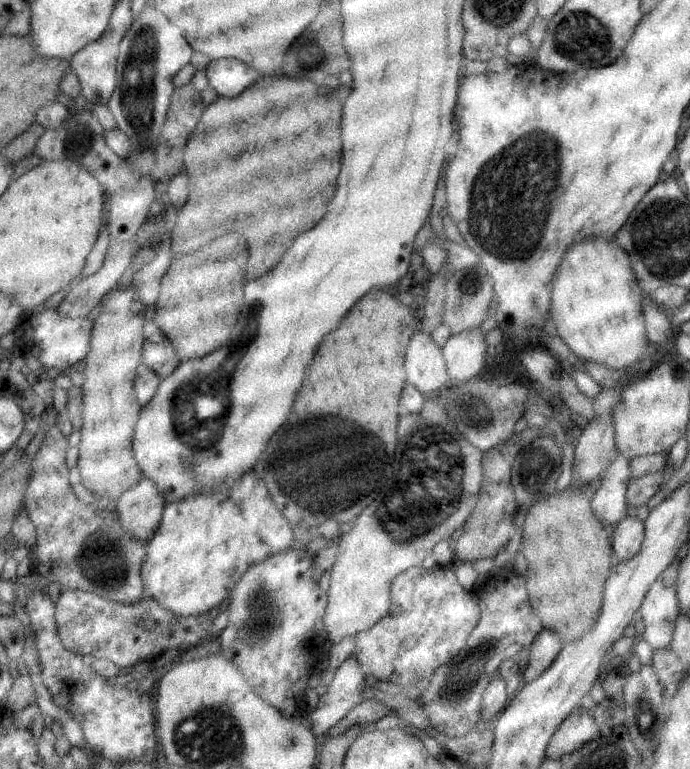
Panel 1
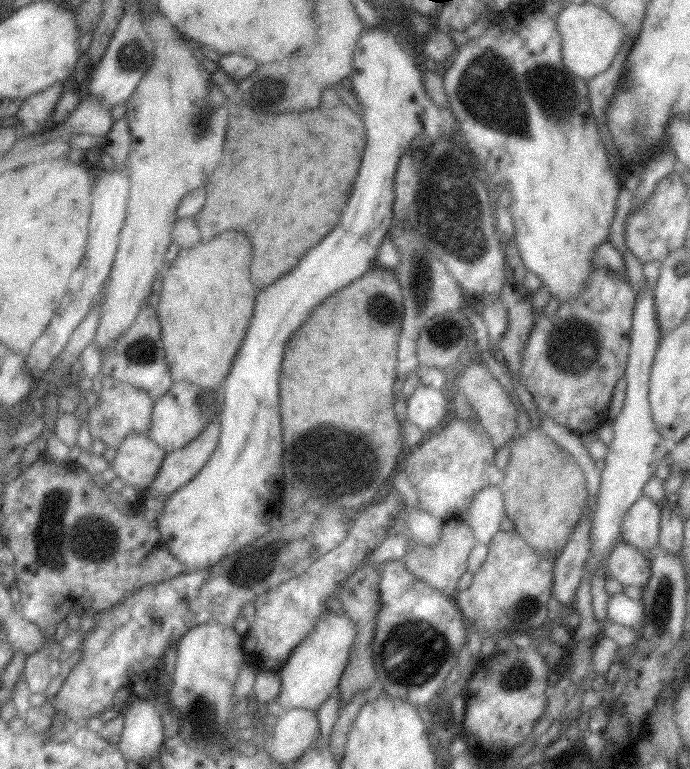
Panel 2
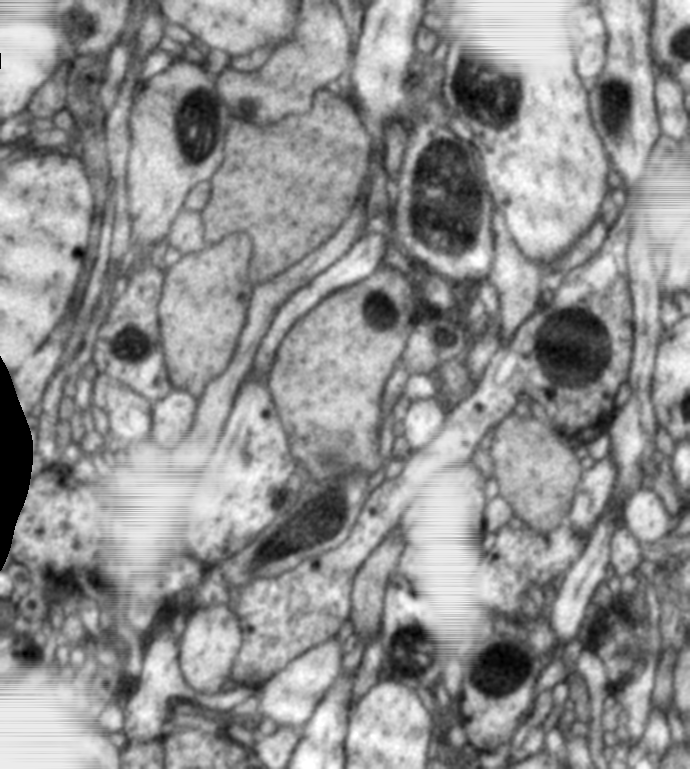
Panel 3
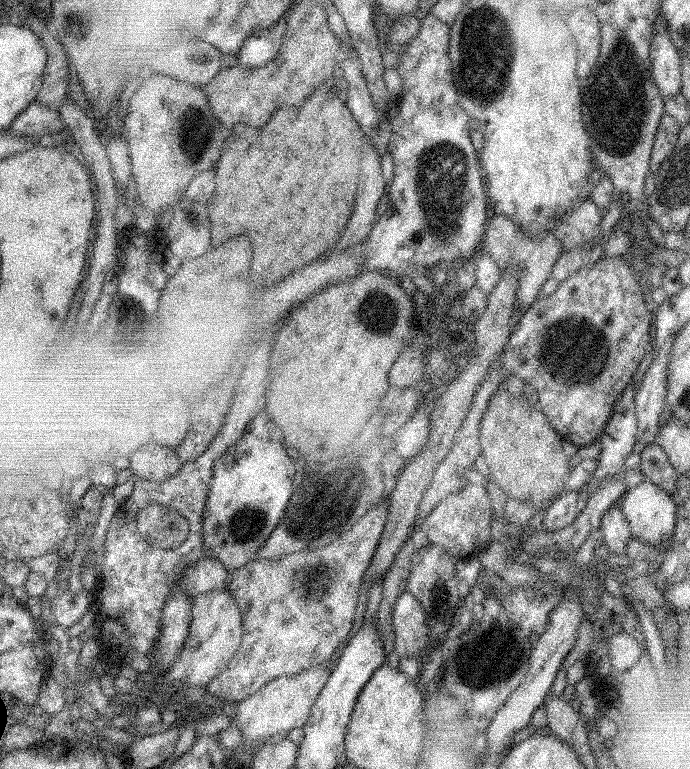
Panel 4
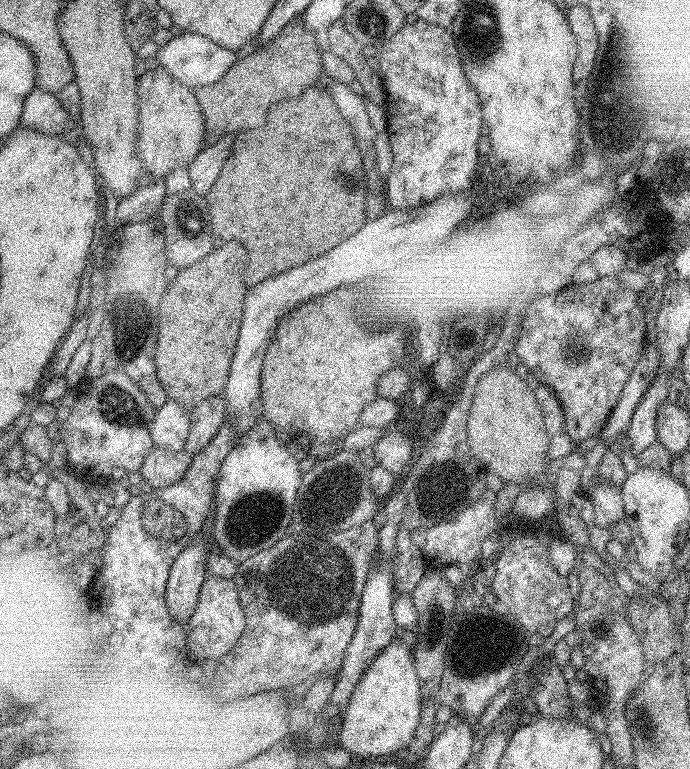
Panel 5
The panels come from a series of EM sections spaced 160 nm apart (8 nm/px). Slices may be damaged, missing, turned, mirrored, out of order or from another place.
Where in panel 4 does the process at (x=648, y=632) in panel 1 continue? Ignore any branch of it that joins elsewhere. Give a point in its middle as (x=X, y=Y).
(x=615, y=531)

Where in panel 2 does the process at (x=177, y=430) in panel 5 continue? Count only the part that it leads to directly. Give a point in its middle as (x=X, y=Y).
(x=184, y=412)

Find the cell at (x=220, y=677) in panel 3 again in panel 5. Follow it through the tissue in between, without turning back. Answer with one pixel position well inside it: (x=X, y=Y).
(x=213, y=630)

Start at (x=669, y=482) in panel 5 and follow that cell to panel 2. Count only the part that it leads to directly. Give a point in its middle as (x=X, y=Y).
(x=640, y=525)

